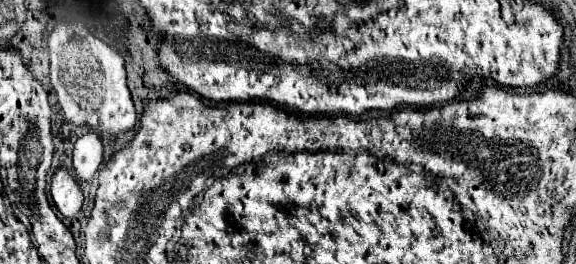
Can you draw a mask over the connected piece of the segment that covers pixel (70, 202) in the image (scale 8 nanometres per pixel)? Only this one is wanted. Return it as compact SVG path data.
M65 166L57 168L51 176L51 198L57 210L67 218L75 218L83 206L83 192Z

